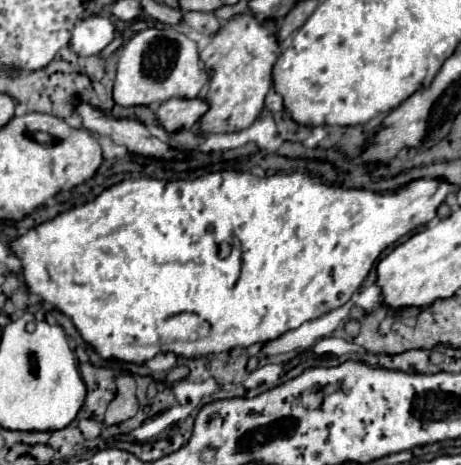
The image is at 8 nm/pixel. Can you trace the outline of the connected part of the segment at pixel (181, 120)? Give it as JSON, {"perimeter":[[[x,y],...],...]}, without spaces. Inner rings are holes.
{"perimeter":[[[169,99],[161,103],[155,115],[167,133],[177,133],[181,129],[191,129],[205,111],[207,103],[203,99]]]}

